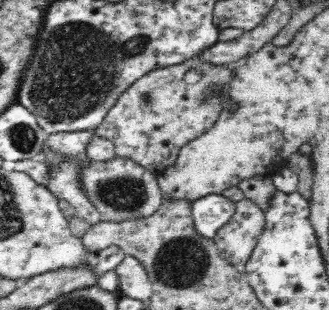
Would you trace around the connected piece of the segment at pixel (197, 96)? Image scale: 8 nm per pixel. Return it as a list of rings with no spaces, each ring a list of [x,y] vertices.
[[[197,56],[183,64],[152,70],[117,99],[95,132],[112,141],[117,157],[129,157],[150,171],[161,171],[174,163],[180,146],[215,124],[222,110],[221,102],[202,100],[202,92],[211,83],[229,81],[231,72],[228,65],[207,64]]]

